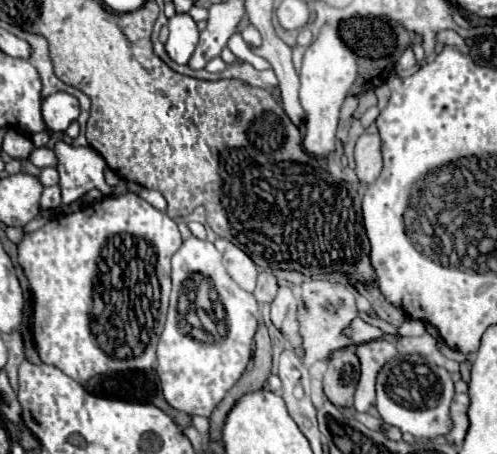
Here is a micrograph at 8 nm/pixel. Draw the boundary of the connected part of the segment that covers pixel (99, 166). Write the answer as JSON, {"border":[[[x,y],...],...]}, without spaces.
{"border":[[[65,142],[55,146],[57,172],[61,176],[63,204],[71,204],[85,196],[89,190],[101,190],[105,196],[113,192],[113,186],[105,182],[107,162],[91,146],[75,147]]]}

